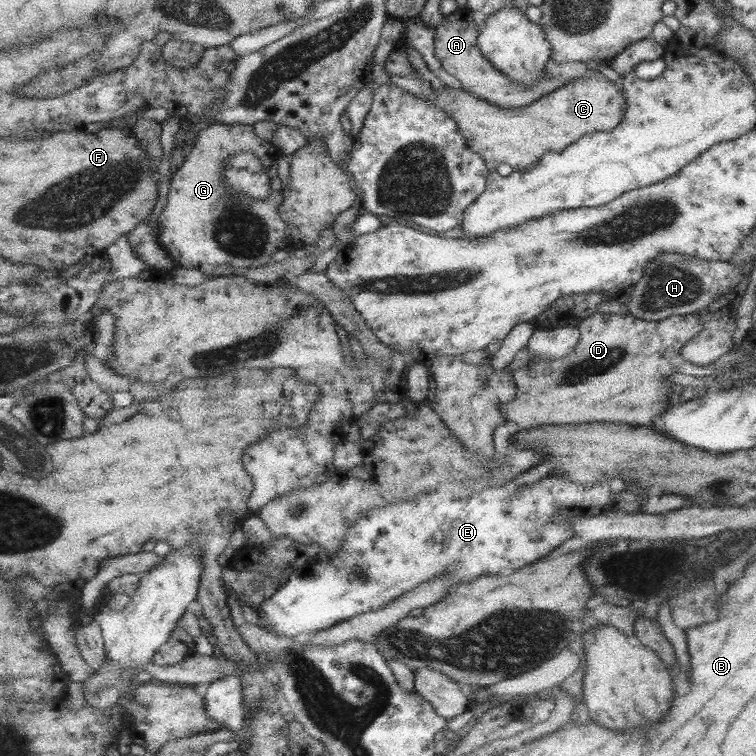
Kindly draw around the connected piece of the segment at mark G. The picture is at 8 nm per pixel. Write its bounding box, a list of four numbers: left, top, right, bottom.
[156,124,289,277]

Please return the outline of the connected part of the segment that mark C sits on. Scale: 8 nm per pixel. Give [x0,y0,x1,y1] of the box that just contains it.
[434,76,626,171]

